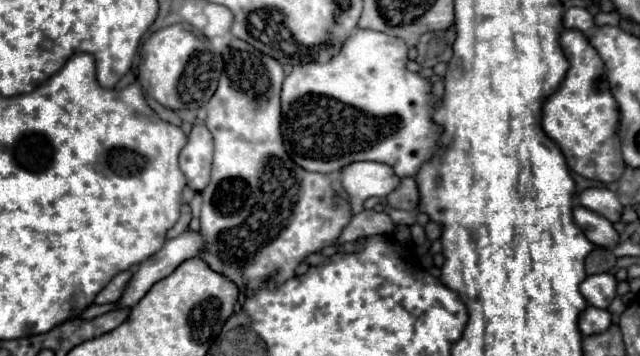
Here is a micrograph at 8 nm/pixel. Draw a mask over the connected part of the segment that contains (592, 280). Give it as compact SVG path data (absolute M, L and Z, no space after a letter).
M607 272L587 276L585 282L581 284L581 294L591 306L607 308L617 294L617 280L613 274Z

